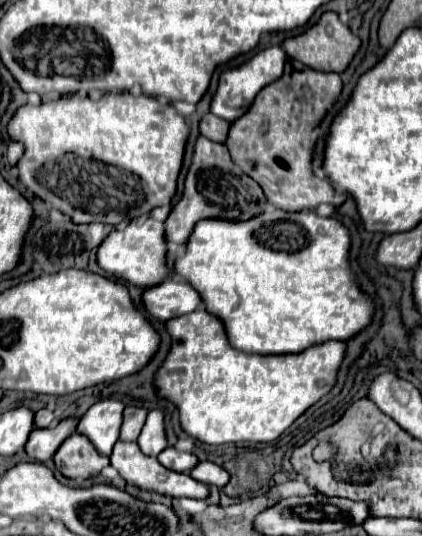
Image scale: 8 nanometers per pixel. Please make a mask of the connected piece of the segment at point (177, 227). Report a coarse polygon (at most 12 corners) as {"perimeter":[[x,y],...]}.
{"perimeter":[[196,138],[164,222],[170,256],[202,218],[246,220],[260,186],[226,146]]}

